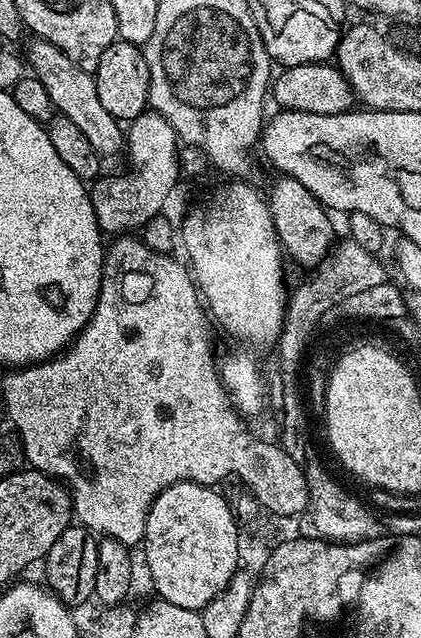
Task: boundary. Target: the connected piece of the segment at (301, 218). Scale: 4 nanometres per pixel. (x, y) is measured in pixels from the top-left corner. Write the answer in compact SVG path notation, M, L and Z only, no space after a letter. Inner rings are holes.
M284 176L274 177L273 187L267 190L267 203L269 215L273 218L277 239L281 241L281 249L286 255L289 254L301 266L314 268L333 250L333 222L330 211L322 206L321 202L299 184L299 180Z

